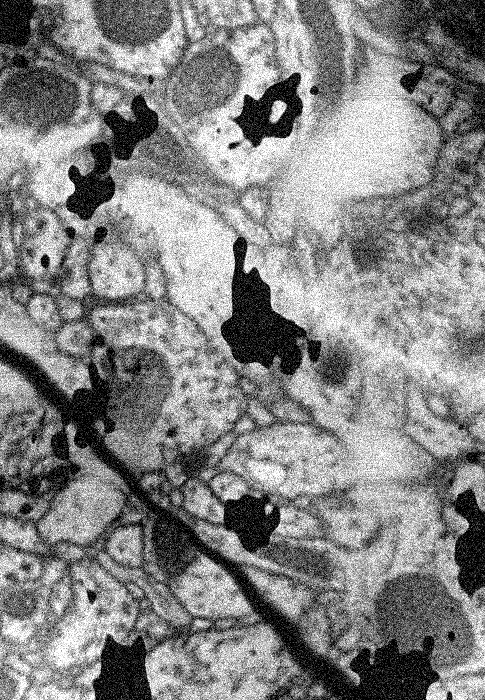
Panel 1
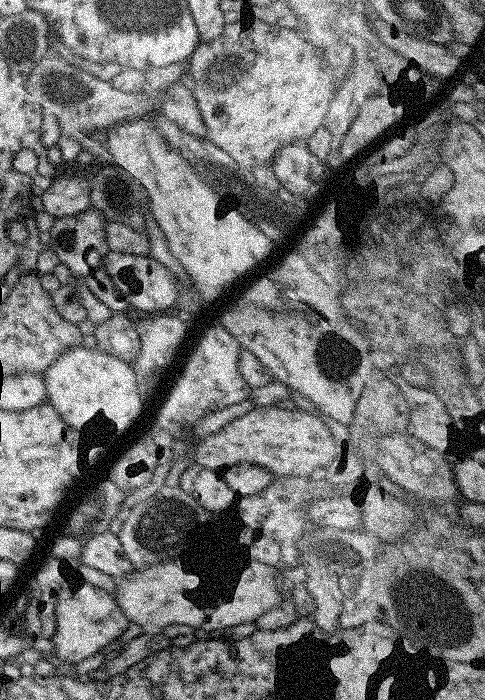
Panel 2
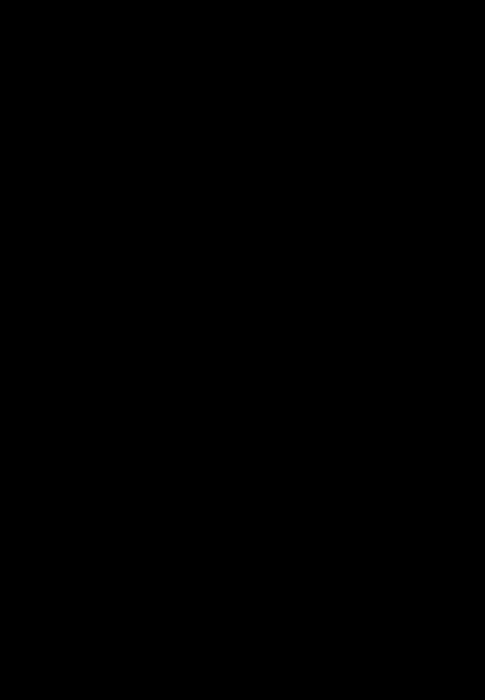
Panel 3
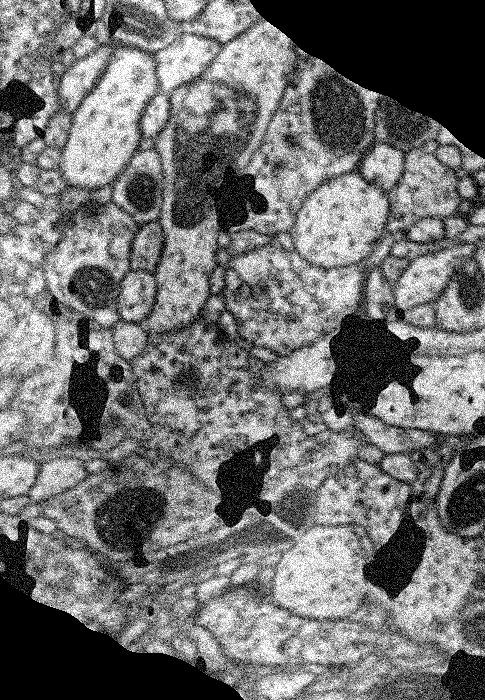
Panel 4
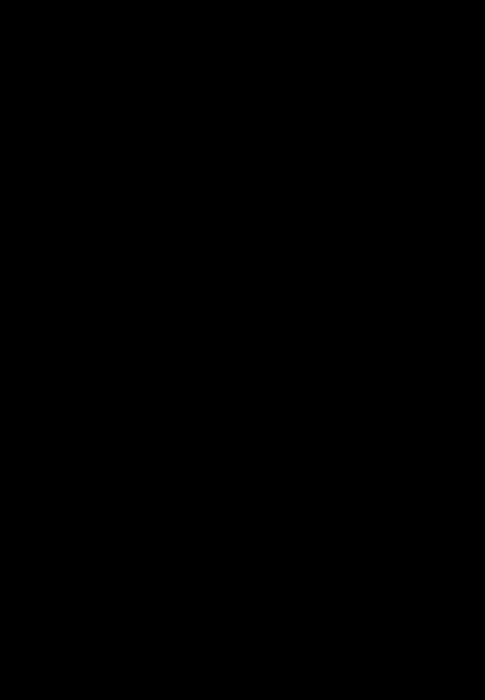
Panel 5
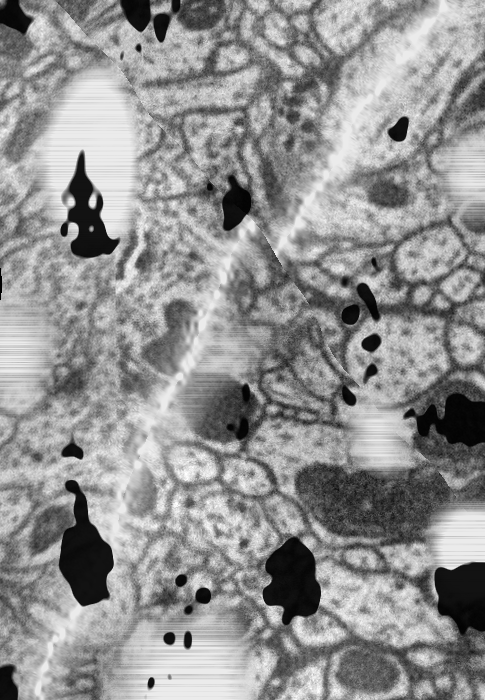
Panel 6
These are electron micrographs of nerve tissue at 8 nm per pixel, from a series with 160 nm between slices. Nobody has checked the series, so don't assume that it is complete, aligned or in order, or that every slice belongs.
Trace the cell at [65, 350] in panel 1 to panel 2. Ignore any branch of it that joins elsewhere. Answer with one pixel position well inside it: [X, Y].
[117, 338]

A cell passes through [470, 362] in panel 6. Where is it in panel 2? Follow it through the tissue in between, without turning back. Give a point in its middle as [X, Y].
[20, 392]

